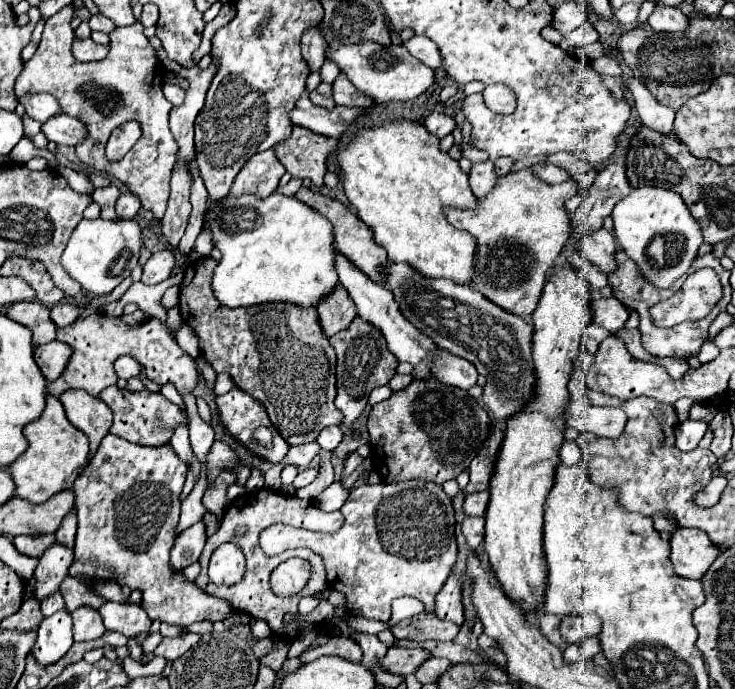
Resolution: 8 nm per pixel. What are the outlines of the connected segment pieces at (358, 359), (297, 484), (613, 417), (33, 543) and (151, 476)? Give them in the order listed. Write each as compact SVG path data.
M355 318L347 330L329 338L331 346L337 352L337 396L335 406L343 414L343 426L351 426L363 412L367 404L367 394L375 386L387 384L395 376L397 358L387 350L383 336L379 330L371 328L371 324Z
M309 468L304 471L300 471L296 478L294 479L292 485L295 488L302 488L313 482L313 480L318 475L319 470L315 468Z
M577 374L571 376L569 392L571 392L571 402L565 412L567 426L577 428L579 432L591 432L611 440L617 440L623 434L623 428L625 428L623 410L593 406L587 398L587 392L579 388Z
M45 534L45 536L35 536L35 538L27 538L27 536L15 536L13 538L15 548L25 554L25 556L43 556L43 552L47 548L51 548L55 544L55 534Z
M113 434L105 436L89 460L87 470L75 480L75 506L79 528L75 536L75 562L69 574L81 582L89 578L111 578L117 584L127 584L129 588L137 588L145 594L145 612L151 620L187 626L197 620L225 620L235 614L227 600L215 598L197 584L189 582L181 570L173 570L169 564L169 552L175 544L175 528L179 524L179 494L183 490L183 482L187 476L187 464L175 454L171 444L159 448L147 448L139 444L125 442Z

